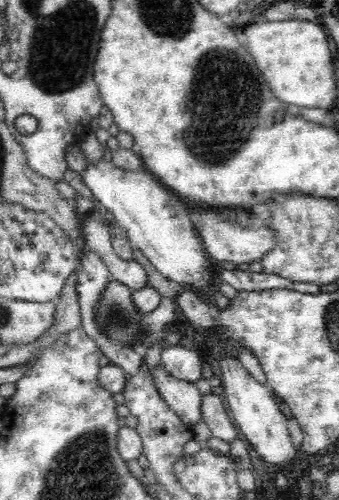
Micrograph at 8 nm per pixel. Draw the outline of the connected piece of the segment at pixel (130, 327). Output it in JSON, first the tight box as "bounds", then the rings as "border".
{"bounds":[94,279,150,350],"border":[[[109,279],[94,307],[94,322],[103,336],[137,350],[150,327],[141,324],[144,315],[137,311],[131,294],[125,283]]]}

